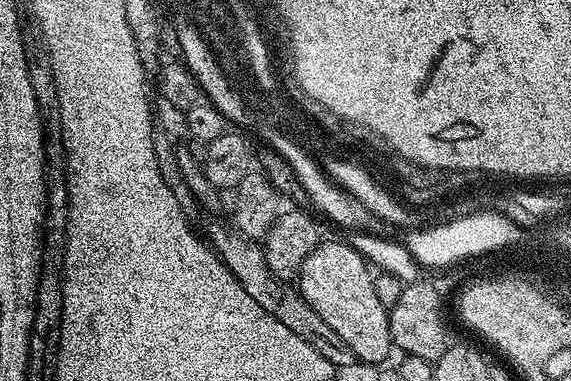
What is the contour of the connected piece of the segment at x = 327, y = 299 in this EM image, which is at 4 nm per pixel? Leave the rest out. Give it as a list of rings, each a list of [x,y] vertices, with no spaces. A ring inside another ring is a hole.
[[[321,241],[310,252],[310,256],[306,256],[300,269],[299,276],[304,282],[304,293],[301,296],[312,298],[314,312],[322,316],[322,320],[326,320],[326,324],[330,324],[330,328],[334,328],[338,336],[342,336],[342,340],[350,348],[353,359],[360,361],[361,358],[364,362],[384,364],[389,361],[388,353],[393,353],[394,350],[392,337],[388,331],[388,310],[379,302],[378,295],[374,293],[374,274],[368,269],[370,266],[365,257],[347,241]]]

